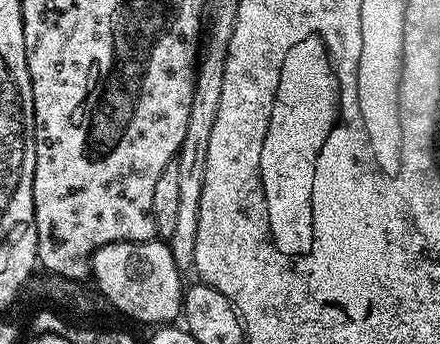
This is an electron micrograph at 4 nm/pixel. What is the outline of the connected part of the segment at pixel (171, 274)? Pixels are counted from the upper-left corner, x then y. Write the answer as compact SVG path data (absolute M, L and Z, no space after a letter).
M164 240L104 245L93 253L91 277L110 306L116 312L118 309L126 313L133 321L146 321L149 327L160 327L176 322L182 316L183 273L175 267L175 259Z

